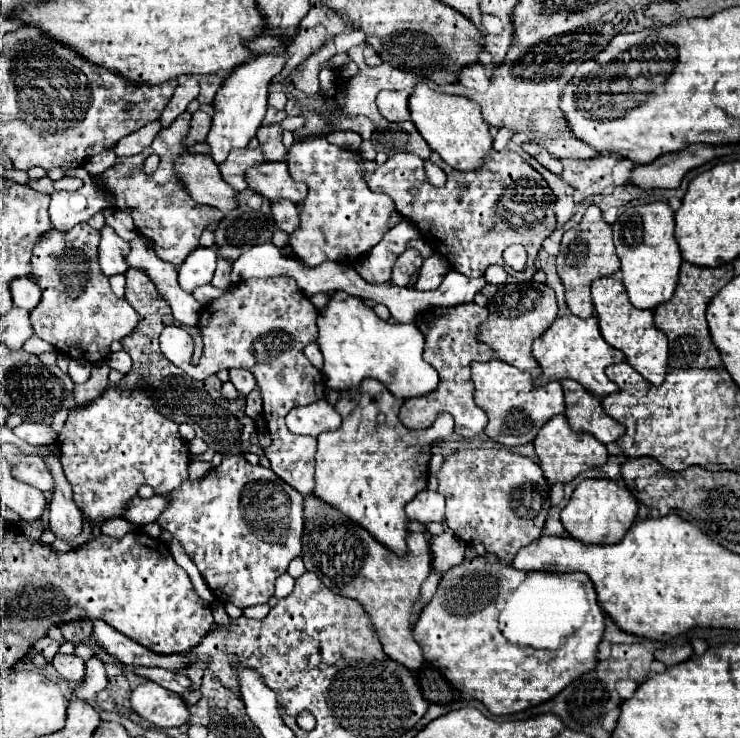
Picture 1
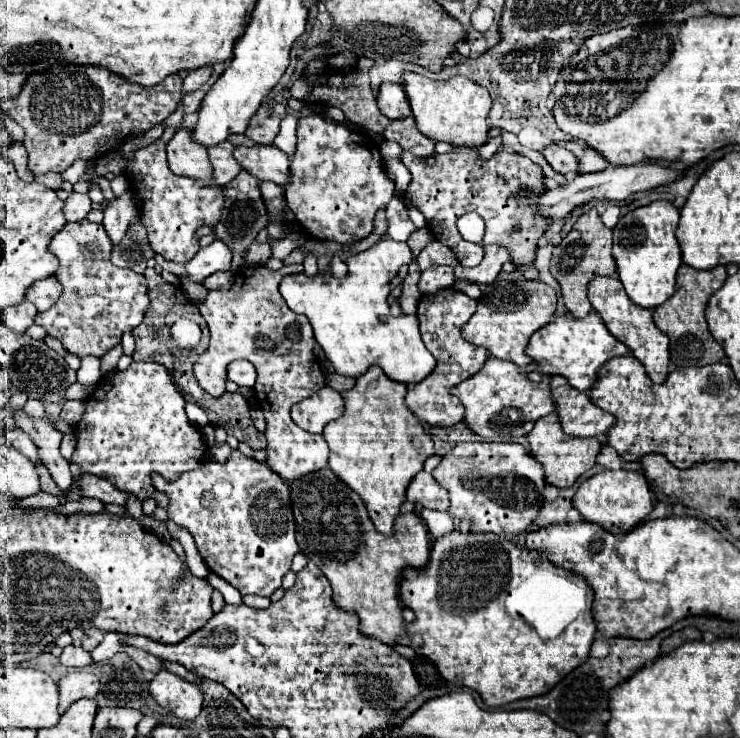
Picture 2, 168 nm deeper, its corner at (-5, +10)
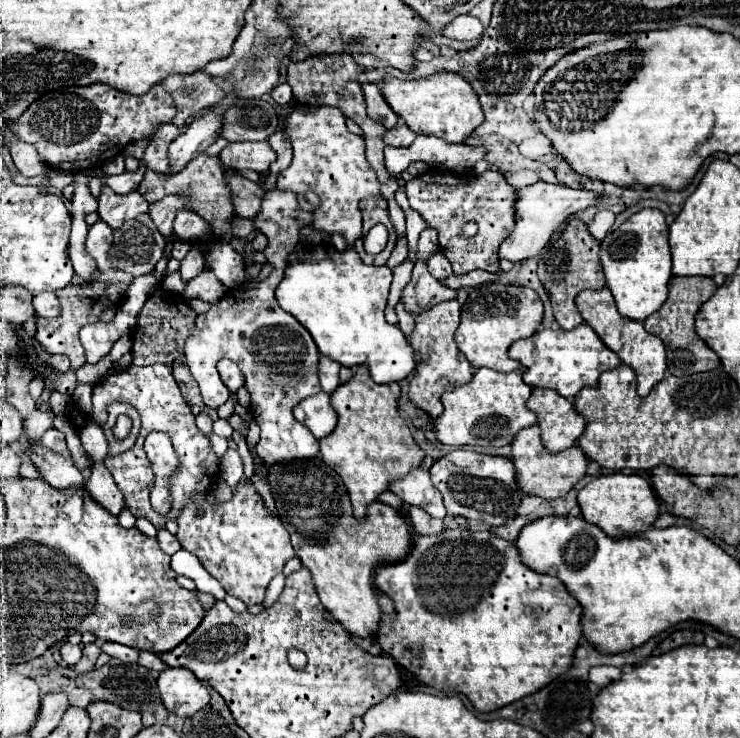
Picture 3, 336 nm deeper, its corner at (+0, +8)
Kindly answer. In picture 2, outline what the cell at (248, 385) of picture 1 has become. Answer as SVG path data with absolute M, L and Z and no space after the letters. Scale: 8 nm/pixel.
M232 361L228 365L228 379L234 381L236 385L244 387L254 387L256 383L256 369L248 361Z

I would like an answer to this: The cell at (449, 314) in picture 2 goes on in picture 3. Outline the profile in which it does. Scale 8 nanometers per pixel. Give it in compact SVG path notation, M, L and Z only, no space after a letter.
M457 301L439 303L433 309L423 311L415 317L415 331L409 339L411 347L417 353L417 361L419 361L419 365L413 373L413 379L409 383L411 403L415 403L419 409L423 409L431 419L437 419L443 411L441 395L447 389L465 385L473 377L473 367L469 365L469 361L465 361L465 355L461 355L461 351L453 339L457 325L459 325L459 315L461 315L461 305Z

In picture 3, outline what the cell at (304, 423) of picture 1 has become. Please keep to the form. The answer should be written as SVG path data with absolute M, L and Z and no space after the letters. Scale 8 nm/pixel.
M317 393L313 397L303 399L295 409L295 419L299 423L303 423L305 427L309 427L309 431L317 437L323 439L327 437L335 425L337 425L337 413L329 403L329 395L327 393Z

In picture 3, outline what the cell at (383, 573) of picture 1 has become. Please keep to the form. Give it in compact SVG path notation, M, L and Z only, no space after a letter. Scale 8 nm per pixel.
M321 457L293 459L289 463L267 465L267 481L277 505L277 515L291 535L291 545L295 549L295 555L301 559L303 567L311 571L311 577L313 577L313 583L323 607L349 633L361 639L373 639L379 627L379 619L381 619L381 609L377 605L377 591L373 585L373 571L377 565L405 559L405 555L409 553L411 529L405 517L401 517L393 507L375 501L369 505L367 517L363 521L357 521L353 517L351 501L349 501L349 495L345 493L345 485L341 477L329 465L325 465Z

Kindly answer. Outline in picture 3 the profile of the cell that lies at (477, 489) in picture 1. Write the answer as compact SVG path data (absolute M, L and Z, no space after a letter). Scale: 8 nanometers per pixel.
M457 449L437 459L431 467L431 475L433 475L431 481L443 495L449 515L463 515L467 519L477 519L491 527L505 525L505 521L513 519L517 515L515 513L517 505L525 497L517 489L515 469L511 459L507 457L493 457L467 449Z

